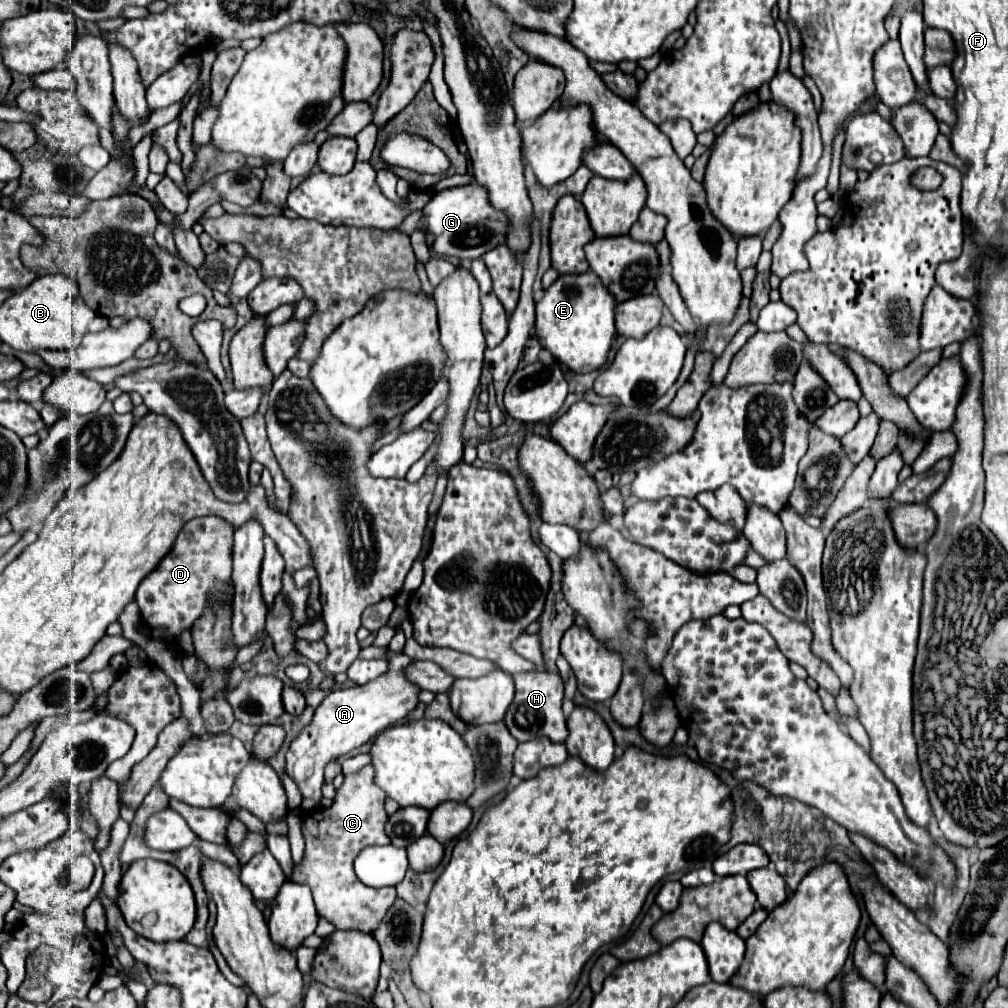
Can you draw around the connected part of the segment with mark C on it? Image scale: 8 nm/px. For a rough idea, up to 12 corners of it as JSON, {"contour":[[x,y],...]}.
{"contour":[[370,765],[302,819],[302,863],[336,929],[372,933],[396,899],[354,875],[384,833],[386,793]]}

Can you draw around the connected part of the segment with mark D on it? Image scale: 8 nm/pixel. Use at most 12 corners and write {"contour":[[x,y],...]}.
{"contour":[[188,521],[138,585],[144,623],[178,637],[230,579],[232,525]]}

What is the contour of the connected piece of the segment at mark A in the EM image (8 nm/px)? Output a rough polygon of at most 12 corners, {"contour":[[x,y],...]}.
{"contour":[[402,671],[330,691],[292,739],[286,773],[322,799],[324,767],[416,707]]}

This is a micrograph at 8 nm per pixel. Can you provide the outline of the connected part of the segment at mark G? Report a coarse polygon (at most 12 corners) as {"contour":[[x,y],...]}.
{"contour":[[478,183],[438,191],[418,229],[440,257],[478,259],[506,219]]}

